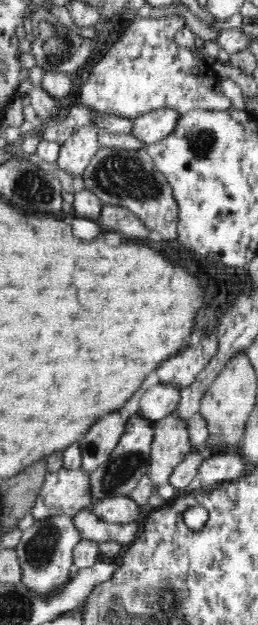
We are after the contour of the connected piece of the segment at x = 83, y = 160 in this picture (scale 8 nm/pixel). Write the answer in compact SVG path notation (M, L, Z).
M93 126L73 129L58 153L58 167L71 176L82 176L92 157L100 148L98 132Z

